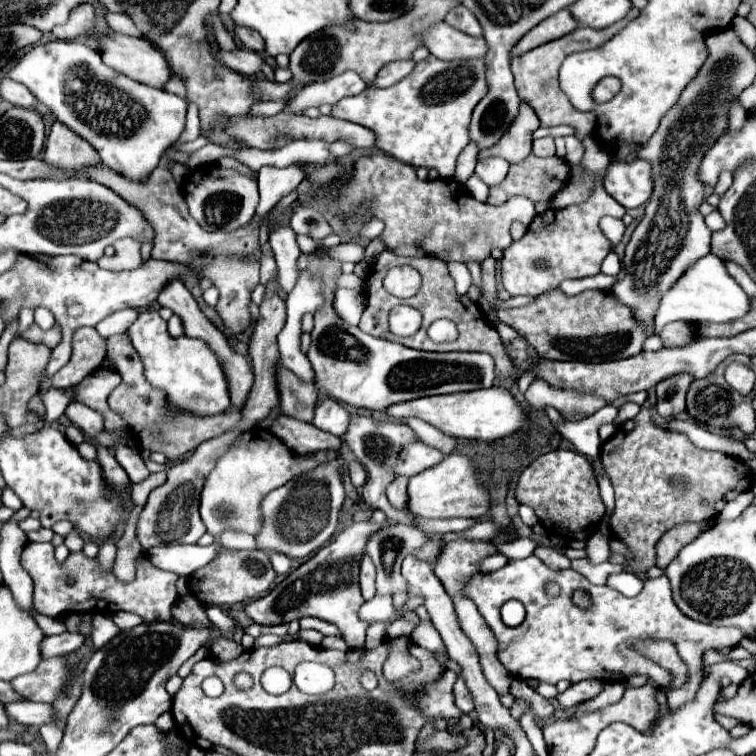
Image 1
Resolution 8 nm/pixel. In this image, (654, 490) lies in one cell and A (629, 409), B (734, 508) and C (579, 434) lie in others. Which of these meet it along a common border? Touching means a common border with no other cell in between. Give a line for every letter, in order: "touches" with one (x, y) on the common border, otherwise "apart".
A: touches (631, 418)
B: touches (731, 500)
C: touches (600, 450)

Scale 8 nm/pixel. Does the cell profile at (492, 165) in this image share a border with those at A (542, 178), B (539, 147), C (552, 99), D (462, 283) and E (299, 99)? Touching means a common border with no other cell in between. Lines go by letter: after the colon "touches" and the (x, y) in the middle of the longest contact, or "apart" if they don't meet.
A: touches (503, 179)
B: apart
C: apart
D: apart
E: apart

